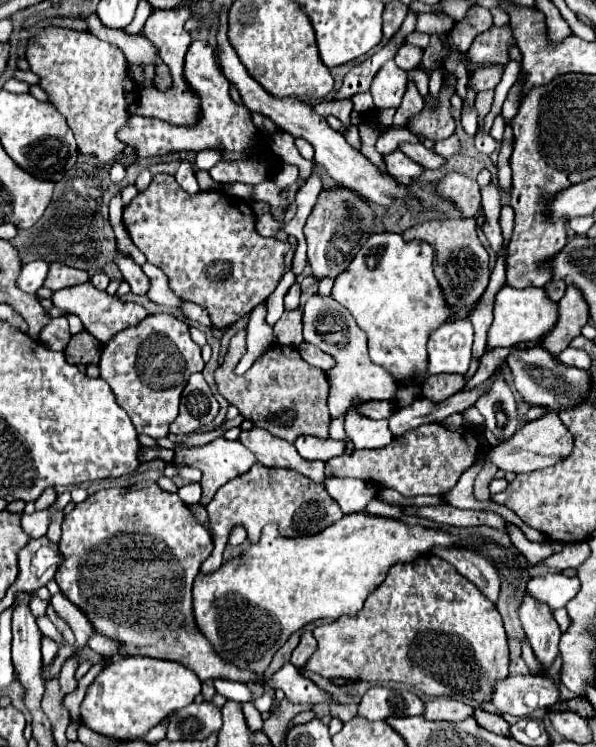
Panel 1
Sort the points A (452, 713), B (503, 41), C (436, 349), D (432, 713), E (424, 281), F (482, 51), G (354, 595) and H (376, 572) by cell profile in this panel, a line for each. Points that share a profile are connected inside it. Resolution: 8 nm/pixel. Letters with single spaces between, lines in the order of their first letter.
A D
B F
C
E
G H

